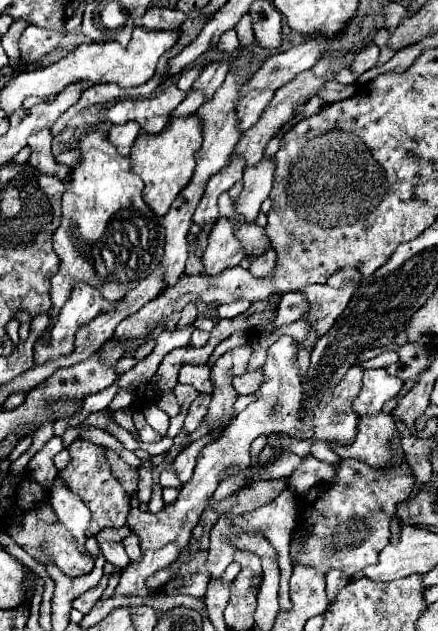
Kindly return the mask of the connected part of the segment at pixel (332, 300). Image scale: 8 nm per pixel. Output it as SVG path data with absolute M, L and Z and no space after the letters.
M313 285L313 287L305 287L305 295L307 295L307 299L309 299L309 303L311 303L311 309L309 309L309 313L305 315L305 319L307 317L311 317L311 315L317 315L317 331L319 331L319 335L325 335L329 329L331 329L331 325L335 323L335 319L343 313L343 309L347 307L347 303L349 303L349 299L351 299L351 295L353 295L353 291L357 289L357 285L347 285L347 287L343 287L343 289L333 289L333 287L327 287L327 285Z

